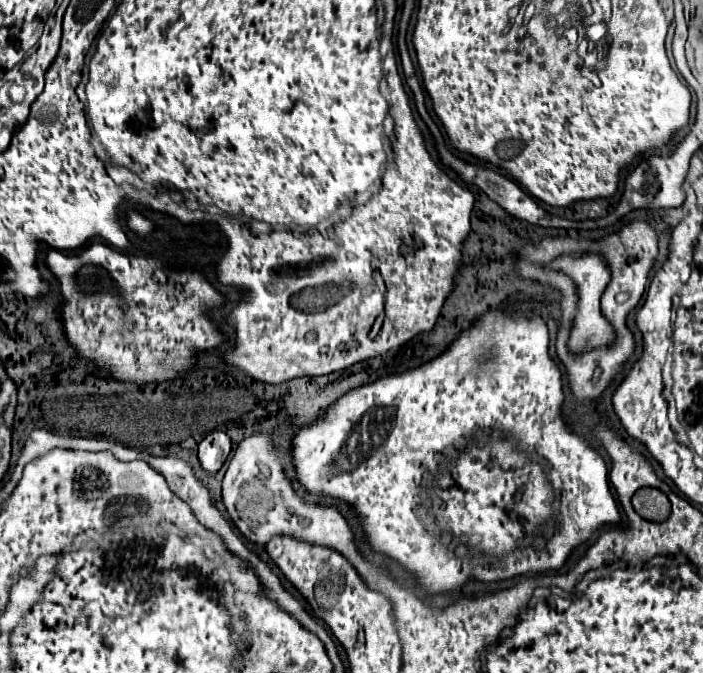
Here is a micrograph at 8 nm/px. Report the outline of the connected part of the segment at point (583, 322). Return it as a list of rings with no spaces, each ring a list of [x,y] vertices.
[[[561,255],[551,265],[565,271],[567,275],[571,275],[573,281],[577,283],[577,287],[579,287],[577,317],[573,320],[571,339],[569,339],[571,351],[581,353],[583,347],[587,351],[587,349],[593,349],[593,347],[609,345],[609,339],[613,341],[615,333],[613,333],[613,327],[607,323],[607,319],[601,315],[601,309],[599,309],[599,299],[601,299],[601,295],[603,295],[603,291],[609,283],[607,265],[597,255]]]

